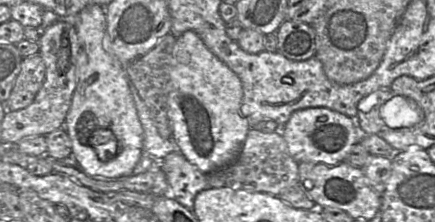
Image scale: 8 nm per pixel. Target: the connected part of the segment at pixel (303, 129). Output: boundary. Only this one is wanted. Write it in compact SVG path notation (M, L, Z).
M324 107L296 110L280 131L290 155L297 163L311 162L328 166L342 163L361 138L354 119Z

